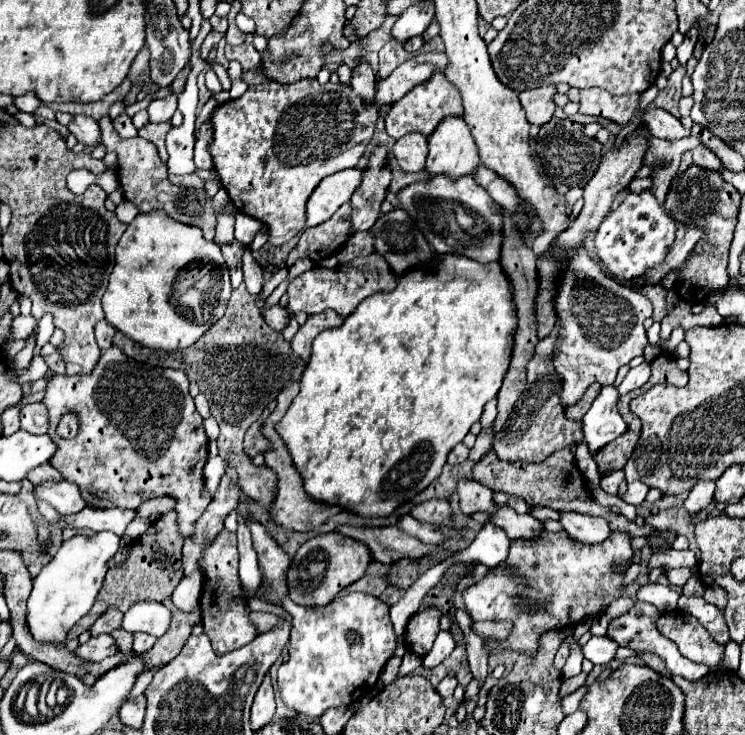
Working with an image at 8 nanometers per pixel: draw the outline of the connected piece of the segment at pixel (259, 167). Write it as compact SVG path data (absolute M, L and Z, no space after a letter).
M443 52L415 54L389 78L377 82L375 106L363 106L351 86L319 84L315 78L285 86L277 82L255 84L241 98L217 106L211 116L215 138L209 152L235 208L267 224L273 246L289 242L305 228L305 204L315 186L329 174L355 168L375 132L381 104L393 104L445 68L447 56Z

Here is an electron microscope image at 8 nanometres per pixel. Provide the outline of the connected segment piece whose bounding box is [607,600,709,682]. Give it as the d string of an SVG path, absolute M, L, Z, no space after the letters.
M635 600L635 608L631 608L627 614L623 614L621 618L615 618L611 624L609 624L609 630L607 630L607 636L613 638L619 646L625 646L625 648L631 648L635 652L653 652L657 656L661 656L665 662L667 662L667 668L671 674L677 674L677 676L683 676L685 680L699 680L701 676L709 674L709 666L705 664L693 664L691 660L685 660L679 652L677 652L677 646L661 636L661 632L657 632L655 628L655 622L657 622L657 608L653 608L653 604L647 604L647 602L639 602Z

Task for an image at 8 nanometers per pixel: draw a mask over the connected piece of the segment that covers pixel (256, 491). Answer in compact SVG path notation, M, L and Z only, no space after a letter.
M231 454L229 468L235 468L239 488L251 500L257 500L261 506L269 508L269 504L273 502L273 488L277 486L277 476L273 476L267 466L253 466L251 458L243 454Z

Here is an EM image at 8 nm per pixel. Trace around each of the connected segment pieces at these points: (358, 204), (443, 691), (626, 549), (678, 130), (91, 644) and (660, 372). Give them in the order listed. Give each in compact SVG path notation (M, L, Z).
M377 146L369 156L367 168L363 170L363 180L351 198L351 224L355 232L369 230L377 222L391 178L391 168L387 166L387 148Z
M447 676L447 678L443 678L443 680L439 682L437 692L441 694L441 698L449 698L449 696L453 696L455 686L457 686L457 678L455 678L455 676Z
M543 532L541 540L525 544L525 540L511 542L509 564L521 572L529 586L509 580L505 572L489 570L489 574L475 586L463 592L467 612L475 620L513 620L513 632L505 640L505 648L519 652L537 652L539 636L547 630L559 630L573 626L587 616L601 614L613 600L629 596L635 600L637 582L621 588L623 574L613 570L613 564L629 564L633 550L629 536L613 532L613 536L601 544L577 544L567 532Z
M661 108L646 112L642 116L642 120L639 128L643 128L645 132L649 132L649 134L655 136L655 138L673 142L673 140L679 140L679 138L689 136L689 130L685 130L685 128L681 126L679 118L671 116L669 112L665 112L665 110Z
M101 634L91 638L85 644L79 644L79 648L75 650L75 656L87 660L87 662L101 662L107 656L117 654L117 648L113 648L113 640L109 634Z
M657 356L651 362L651 368L653 368L651 380L643 386L643 390L649 390L651 386L661 384L661 382L667 382L673 386L685 386L687 384L687 372L677 368L677 362L673 356Z

